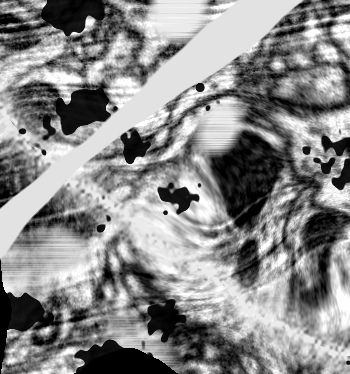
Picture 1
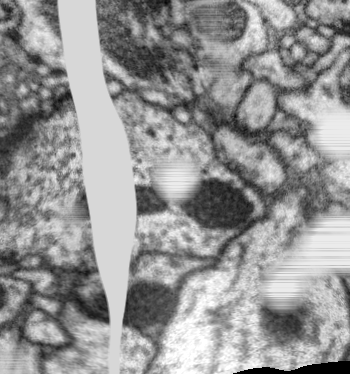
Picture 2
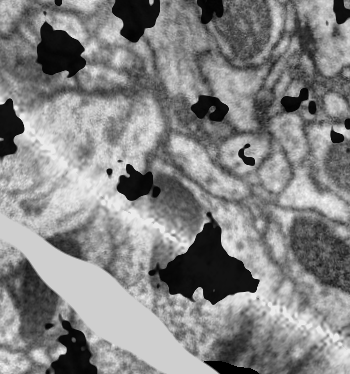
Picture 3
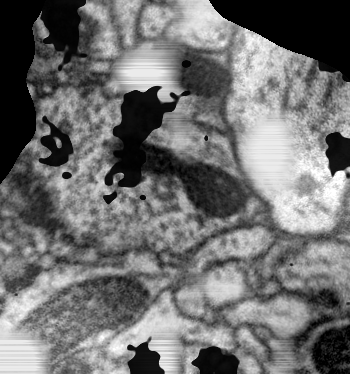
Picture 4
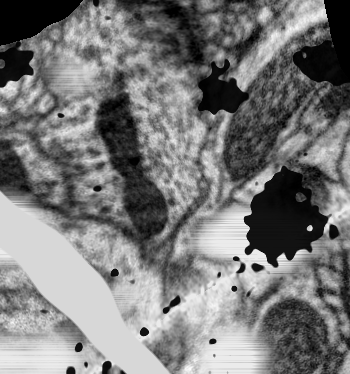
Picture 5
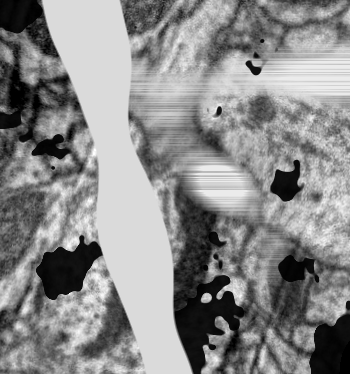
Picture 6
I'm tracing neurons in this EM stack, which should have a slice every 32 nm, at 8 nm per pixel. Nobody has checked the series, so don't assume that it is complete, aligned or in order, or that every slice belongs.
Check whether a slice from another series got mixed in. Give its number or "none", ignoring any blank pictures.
none

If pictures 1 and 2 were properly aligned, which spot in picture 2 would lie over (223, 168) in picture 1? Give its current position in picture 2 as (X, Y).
(219, 188)

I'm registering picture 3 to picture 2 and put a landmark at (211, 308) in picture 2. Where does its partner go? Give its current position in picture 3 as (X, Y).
(44, 212)

